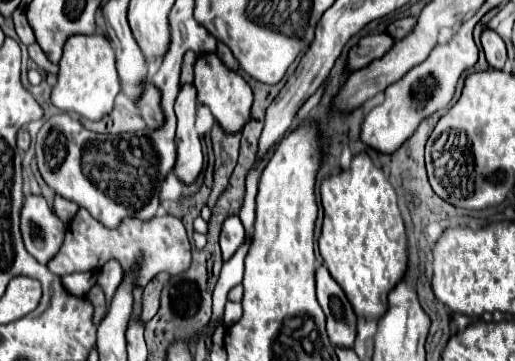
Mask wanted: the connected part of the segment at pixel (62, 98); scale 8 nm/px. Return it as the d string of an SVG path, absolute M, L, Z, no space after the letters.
M101 33L95 35L73 35L65 41L63 57L59 65L53 65L37 43L29 45L29 57L41 67L45 73L57 75L57 85L53 87L51 101L61 111L75 111L91 121L99 121L113 109L113 101L119 93L119 77L115 71L115 55L109 39Z

